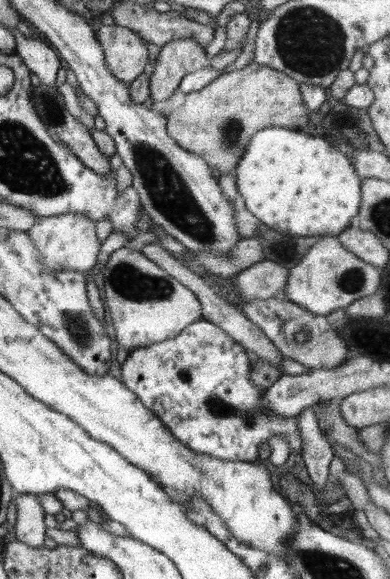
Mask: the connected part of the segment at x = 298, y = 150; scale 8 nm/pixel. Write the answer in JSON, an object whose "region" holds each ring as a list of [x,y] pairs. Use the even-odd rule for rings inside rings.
{"region":[[[269,127],[255,132],[235,174],[245,207],[253,218],[281,233],[338,235],[359,213],[362,186],[351,158],[341,152],[342,146],[307,131]]]}

